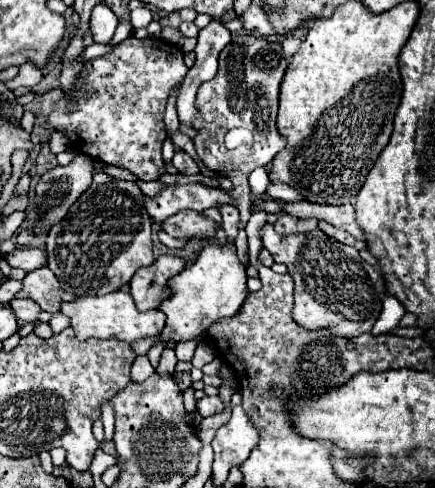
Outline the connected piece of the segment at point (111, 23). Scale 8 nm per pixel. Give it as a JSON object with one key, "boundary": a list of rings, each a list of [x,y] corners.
{"boundary":[[[100,2],[92,8],[92,16],[90,16],[90,30],[94,36],[94,42],[98,44],[110,44],[114,30],[116,30],[118,18],[112,14],[112,10]]]}

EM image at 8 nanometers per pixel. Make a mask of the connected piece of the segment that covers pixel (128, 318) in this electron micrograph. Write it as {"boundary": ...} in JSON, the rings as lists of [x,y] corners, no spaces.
{"boundary":[[[116,290],[116,292],[104,294],[104,296],[80,296],[72,302],[64,302],[64,306],[60,310],[66,316],[70,316],[70,326],[76,330],[78,340],[116,338],[116,340],[124,340],[124,342],[132,344],[136,340],[160,334],[160,330],[164,330],[164,322],[166,322],[164,312],[158,308],[140,312],[134,306],[130,292],[124,292],[124,290]]]}

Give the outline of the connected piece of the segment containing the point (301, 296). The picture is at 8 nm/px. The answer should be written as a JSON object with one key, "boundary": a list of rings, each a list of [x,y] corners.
{"boundary":[[[270,222],[260,228],[260,238],[274,260],[284,262],[290,276],[294,278],[296,288],[292,318],[300,326],[308,330],[328,328],[332,334],[346,338],[360,336],[372,330],[382,310],[386,284],[382,274],[374,266],[364,262],[354,246],[336,242],[322,230],[304,234],[276,234]]]}

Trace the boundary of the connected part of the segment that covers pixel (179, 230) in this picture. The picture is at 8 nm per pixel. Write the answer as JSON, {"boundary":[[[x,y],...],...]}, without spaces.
{"boundary":[[[182,210],[170,218],[166,218],[166,222],[162,224],[162,228],[170,234],[170,236],[188,236],[188,238],[212,238],[216,234],[216,222],[210,218],[204,218],[198,212],[192,210]]]}

